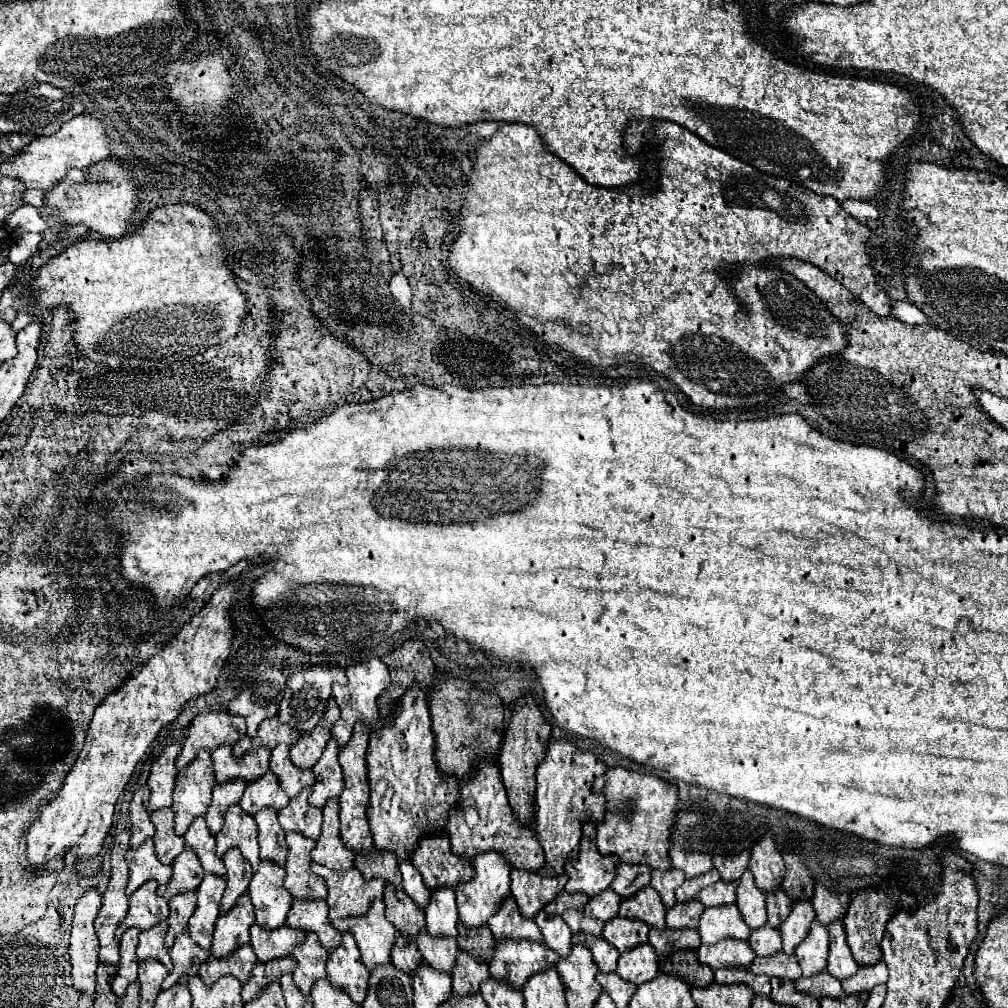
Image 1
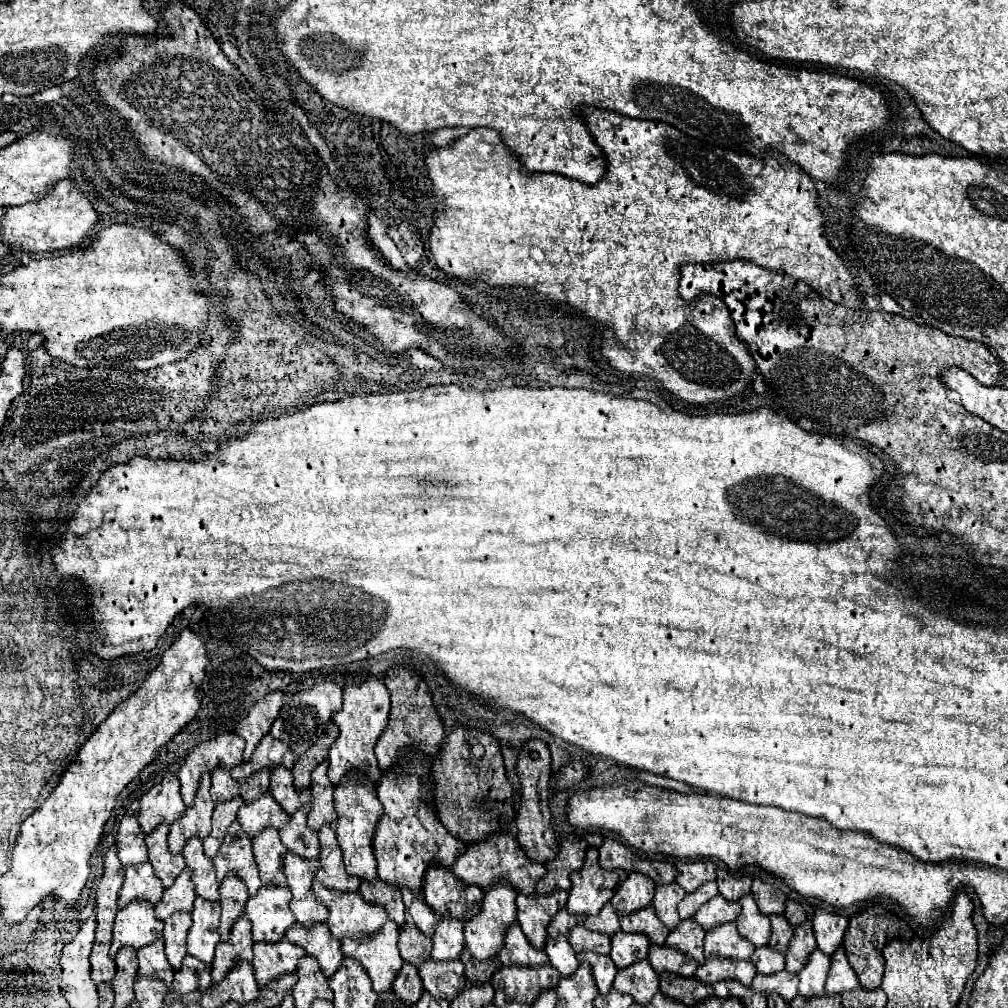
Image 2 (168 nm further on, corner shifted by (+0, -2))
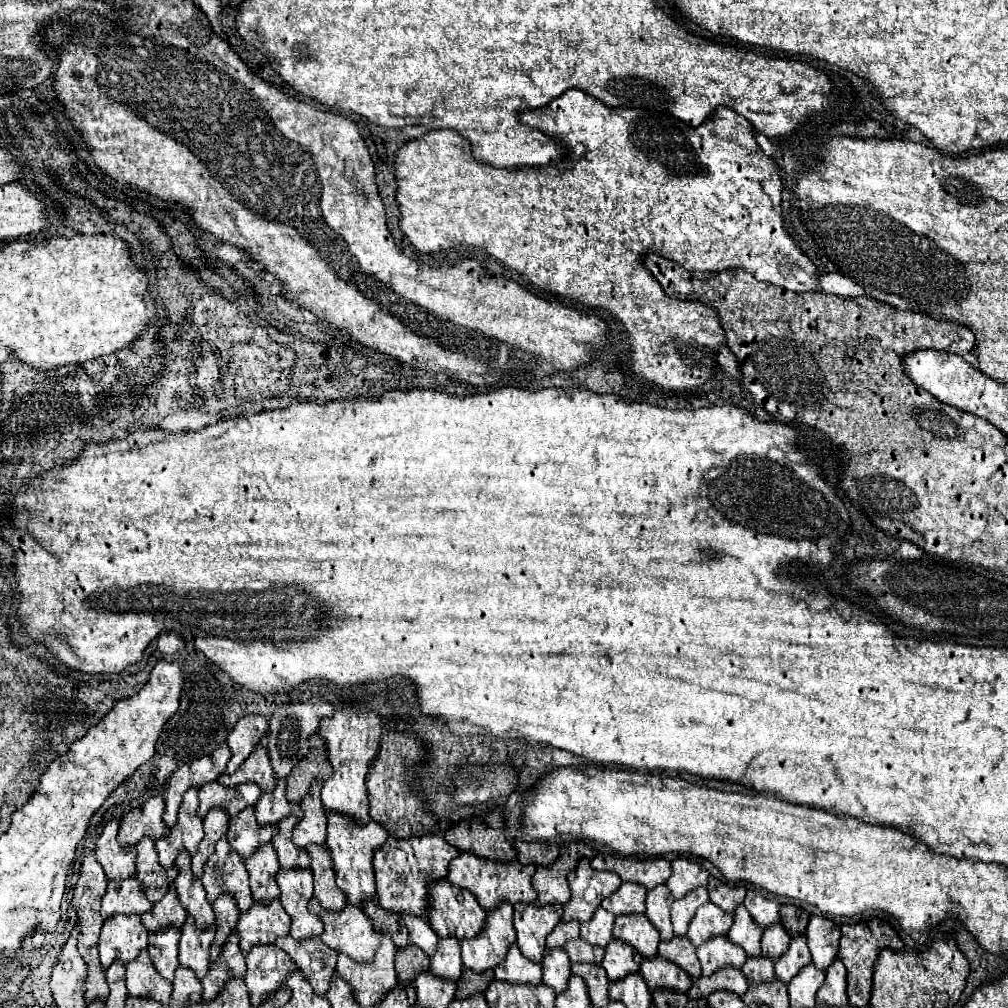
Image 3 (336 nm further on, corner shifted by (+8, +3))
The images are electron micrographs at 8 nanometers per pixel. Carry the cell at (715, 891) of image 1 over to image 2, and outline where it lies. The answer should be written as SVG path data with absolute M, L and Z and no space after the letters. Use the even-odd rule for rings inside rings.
M714 896L710 900L710 904L702 904L698 908L698 912L694 914L694 920L704 928L712 928L712 926L718 926L718 924L724 924L724 922L732 922L736 920L740 912L740 904L738 902L730 902L726 900L724 896Z

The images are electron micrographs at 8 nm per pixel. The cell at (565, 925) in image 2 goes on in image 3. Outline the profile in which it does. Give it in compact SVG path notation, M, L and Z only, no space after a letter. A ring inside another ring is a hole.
M560 921L560 923L554 927L554 931L548 935L546 945L548 945L548 949L564 947L566 941L576 939L576 937L580 937L580 923L564 923L564 921Z

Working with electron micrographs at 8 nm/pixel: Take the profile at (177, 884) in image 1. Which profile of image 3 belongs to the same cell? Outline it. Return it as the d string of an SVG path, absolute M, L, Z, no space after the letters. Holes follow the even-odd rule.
M174 887L168 889L168 893L162 897L162 901L158 901L148 913L144 913L142 917L142 925L154 933L154 931L162 931L166 927L176 927L180 929L186 921L186 911L184 907L178 903L178 895L174 891Z

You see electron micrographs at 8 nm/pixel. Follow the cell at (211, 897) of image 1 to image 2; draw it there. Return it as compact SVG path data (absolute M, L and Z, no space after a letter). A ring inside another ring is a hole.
M204 898L194 900L192 928L188 932L188 954L206 964L212 964L214 948L220 942L220 902L210 902Z

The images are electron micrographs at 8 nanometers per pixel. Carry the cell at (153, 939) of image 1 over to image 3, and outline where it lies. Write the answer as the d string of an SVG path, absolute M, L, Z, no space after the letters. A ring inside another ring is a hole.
M146 951L134 959L134 963L126 965L126 987L130 997L138 999L152 999L162 1005L168 1005L172 985L154 971L154 965L150 963L150 957Z

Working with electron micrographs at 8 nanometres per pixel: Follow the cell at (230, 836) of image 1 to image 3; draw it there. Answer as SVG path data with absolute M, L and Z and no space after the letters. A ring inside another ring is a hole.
M226 837L218 841L214 855L210 855L210 859L206 861L202 885L206 889L206 899L210 905L218 899L218 895L228 893L236 899L236 905L242 913L248 913L248 909L252 907L248 871L242 857L228 845Z

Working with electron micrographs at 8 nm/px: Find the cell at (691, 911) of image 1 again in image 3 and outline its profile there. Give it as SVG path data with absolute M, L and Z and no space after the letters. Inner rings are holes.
M674 937L670 941L662 941L658 947L658 955L682 967L692 979L698 979L700 963L696 957L696 949L688 941L688 937Z

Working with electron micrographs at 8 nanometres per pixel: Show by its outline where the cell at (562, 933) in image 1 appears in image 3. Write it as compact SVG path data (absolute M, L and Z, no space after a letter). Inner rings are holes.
M564 949L546 951L542 969L544 969L544 983L548 987L552 987L556 991L556 995L562 993L570 979L570 959L568 959L566 951Z

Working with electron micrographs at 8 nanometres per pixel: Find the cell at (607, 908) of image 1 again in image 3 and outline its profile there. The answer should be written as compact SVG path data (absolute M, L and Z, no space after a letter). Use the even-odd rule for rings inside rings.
M600 907L590 919L590 923L580 925L580 937L594 947L606 947L614 939L612 927L614 927L614 915L610 915L610 911Z

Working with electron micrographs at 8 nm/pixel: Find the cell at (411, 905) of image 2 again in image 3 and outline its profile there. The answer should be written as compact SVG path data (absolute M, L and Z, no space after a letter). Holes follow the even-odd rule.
M402 915L402 919L408 927L410 943L420 947L428 957L432 957L438 947L438 935L432 931L428 921L422 917L412 917L412 915Z

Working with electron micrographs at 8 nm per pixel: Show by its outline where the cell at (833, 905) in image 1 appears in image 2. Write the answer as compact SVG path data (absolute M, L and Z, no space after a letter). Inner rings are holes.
M816 910L814 920L812 920L812 928L814 928L818 948L822 948L822 952L832 956L834 950L842 944L844 932L848 928L848 918L836 914L836 912Z

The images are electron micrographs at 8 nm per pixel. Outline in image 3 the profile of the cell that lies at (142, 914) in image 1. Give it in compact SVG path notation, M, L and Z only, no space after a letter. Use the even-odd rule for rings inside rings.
M116 915L100 933L100 961L106 971L114 961L130 963L148 947L148 931L138 915Z

